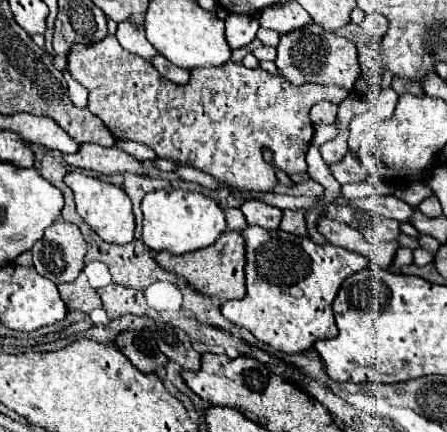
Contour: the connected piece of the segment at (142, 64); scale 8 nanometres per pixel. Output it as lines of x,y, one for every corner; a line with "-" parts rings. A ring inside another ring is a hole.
108,35
94,45
74,47
68,55
68,71
82,87
88,89
88,109
106,123
114,137
138,141
150,147
158,157
170,159
176,165
192,165
204,173
210,173
220,187
228,187
238,199
246,199
246,193
270,193
278,185
278,169
288,175
306,173
306,151
314,135
314,127
308,119
310,107
322,99
340,103
348,95
348,91
332,85
292,85
282,75
268,75
260,67
246,69
242,63
234,61
228,61
220,67
192,69
190,81
186,85
176,85
164,79
150,65
150,61
124,51
114,35
-
264,147
274,151
274,159
270,163
262,159

